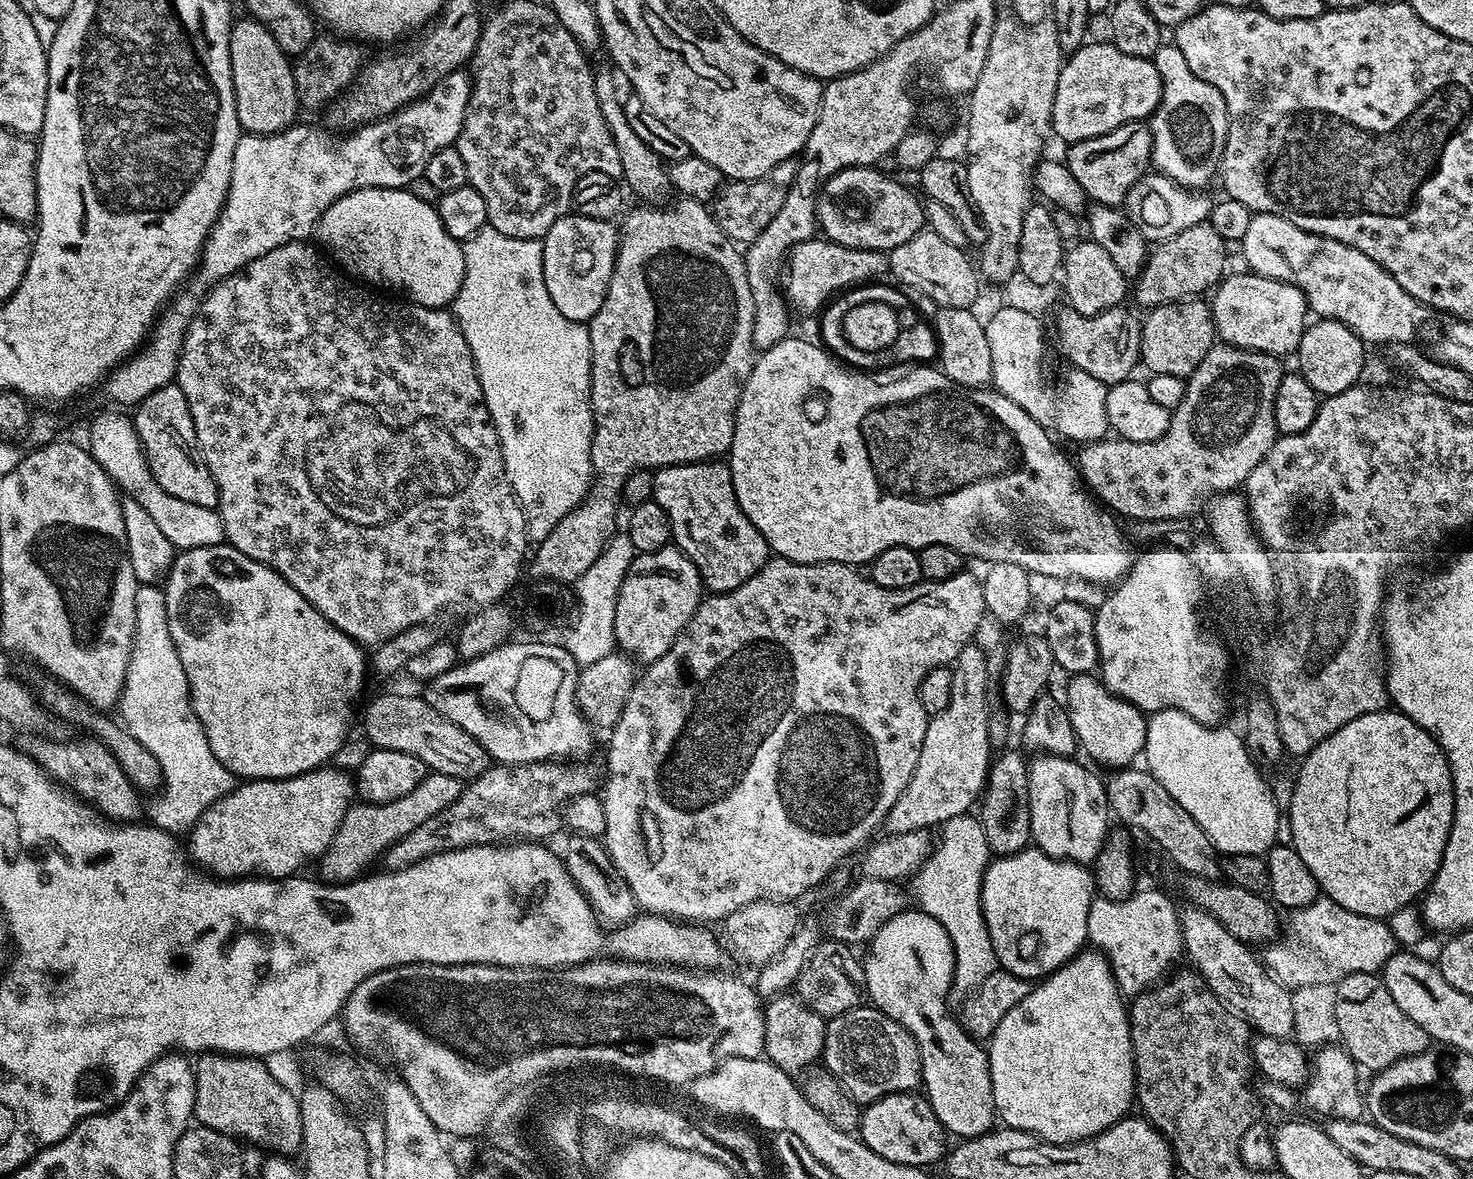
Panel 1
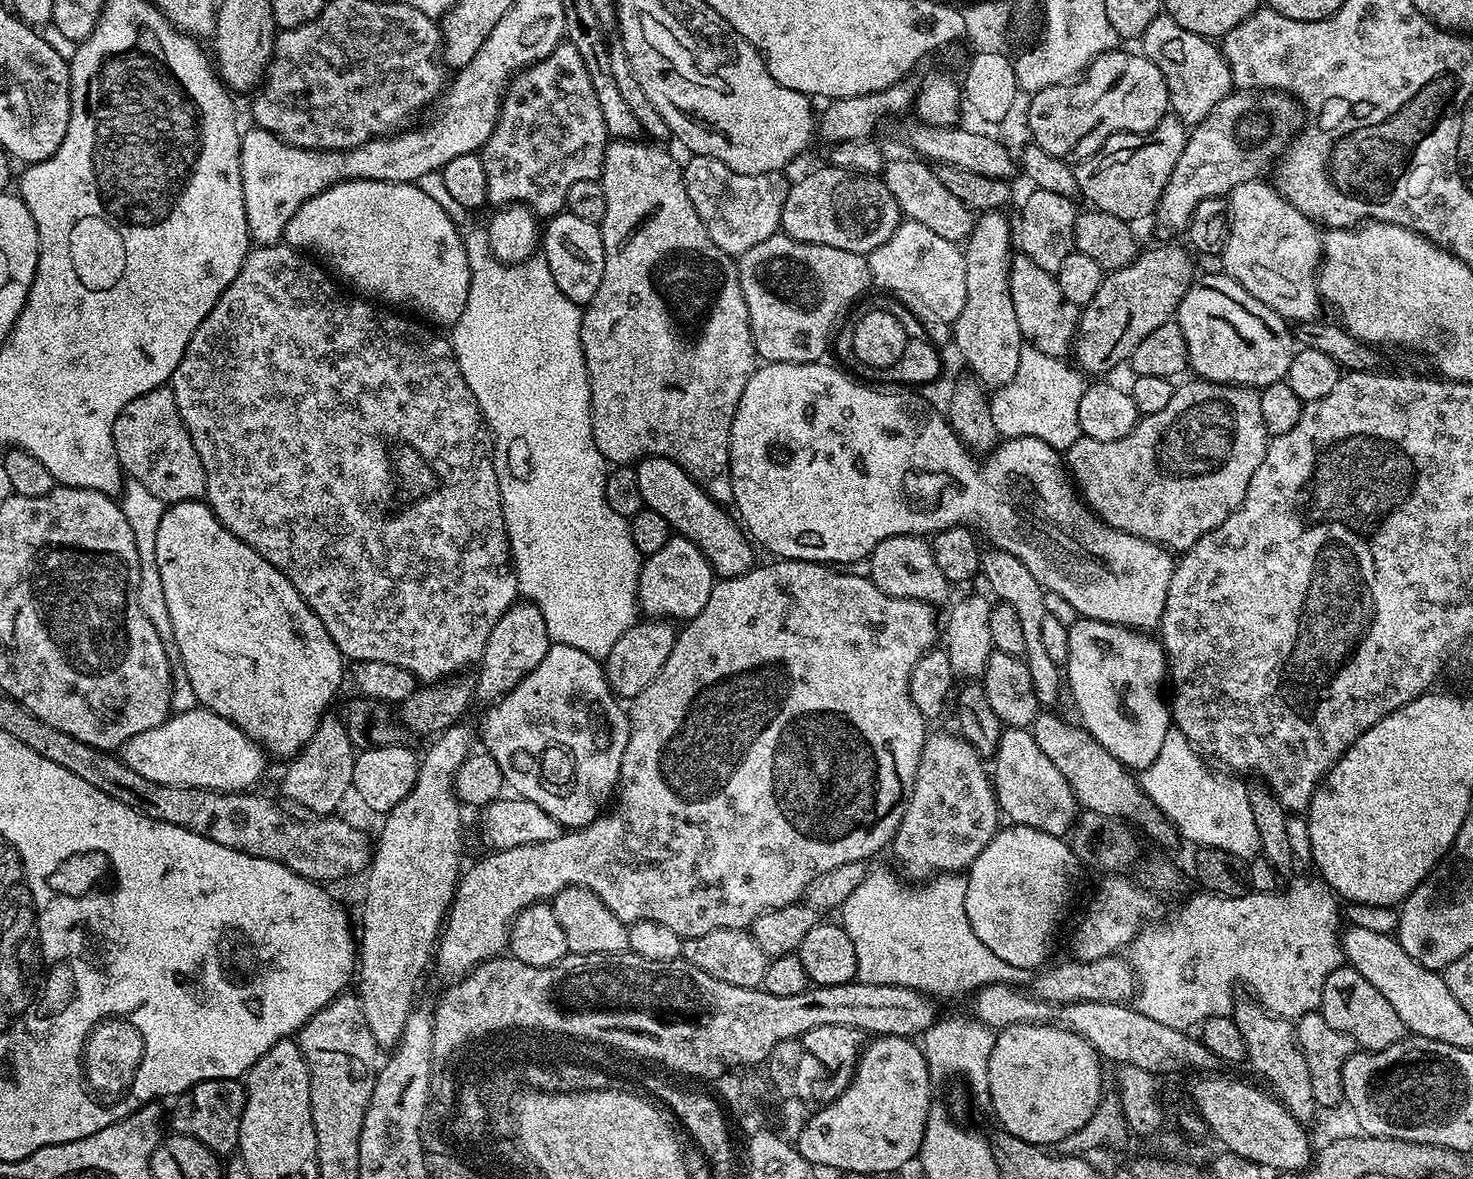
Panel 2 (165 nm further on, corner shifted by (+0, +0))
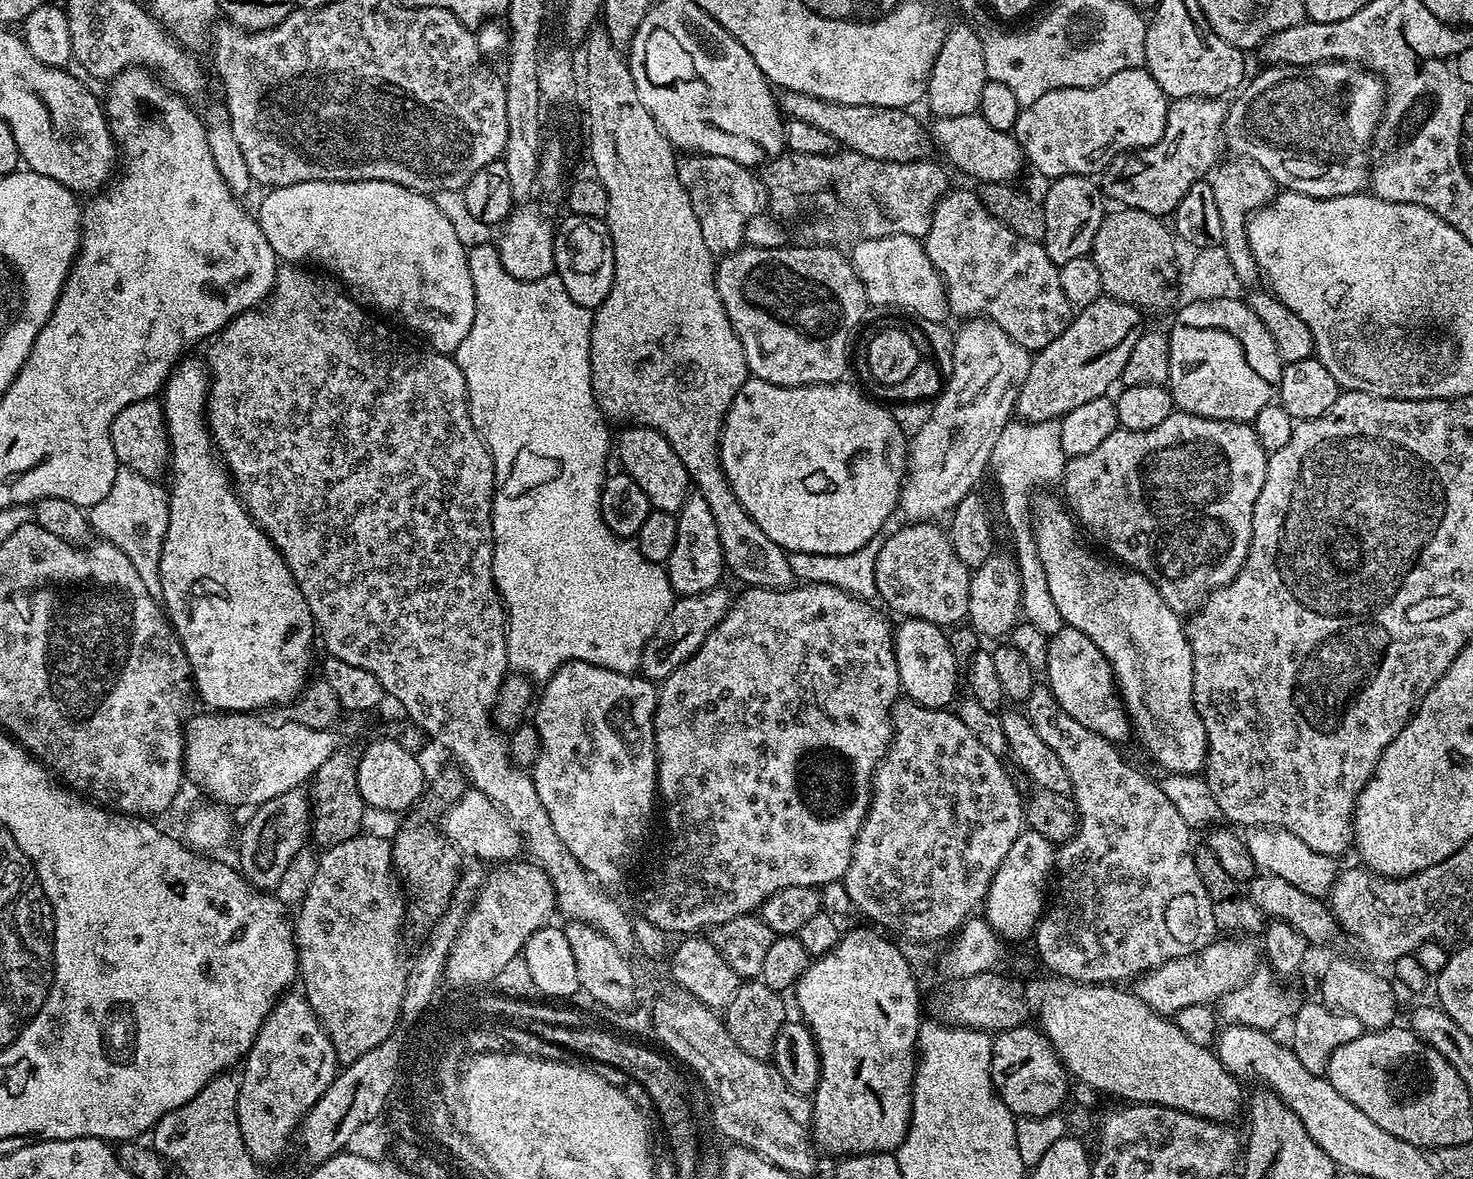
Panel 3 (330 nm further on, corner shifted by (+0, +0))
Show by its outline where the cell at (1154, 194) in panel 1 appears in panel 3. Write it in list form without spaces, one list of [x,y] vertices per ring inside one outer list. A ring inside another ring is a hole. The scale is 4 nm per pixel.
[[[1323,60],[1320,64],[1273,64],[1265,67],[1265,72],[1260,72],[1256,77],[1249,79],[1235,93],[1233,104],[1227,105],[1224,114],[1224,134],[1223,143],[1226,145],[1229,153],[1236,156],[1245,156],[1270,174],[1274,182],[1284,190],[1306,194],[1310,198],[1334,198],[1335,196],[1355,196],[1365,191],[1366,185],[1370,180],[1370,156],[1368,160],[1368,148],[1373,147],[1376,127],[1380,125],[1380,116],[1384,112],[1384,102],[1386,99],[1386,89],[1384,81],[1374,72],[1368,71],[1367,68],[1360,67],[1359,64],[1345,64],[1342,60]]]

